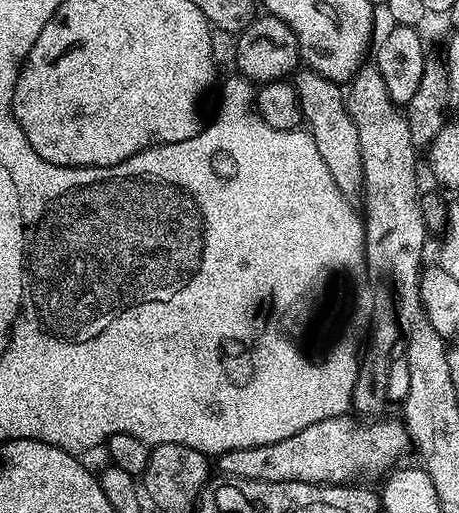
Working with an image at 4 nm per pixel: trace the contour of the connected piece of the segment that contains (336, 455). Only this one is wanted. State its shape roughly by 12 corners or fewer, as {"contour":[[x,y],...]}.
{"contour":[[342,415],[232,449],[239,481],[344,485],[411,449],[404,420]]}

